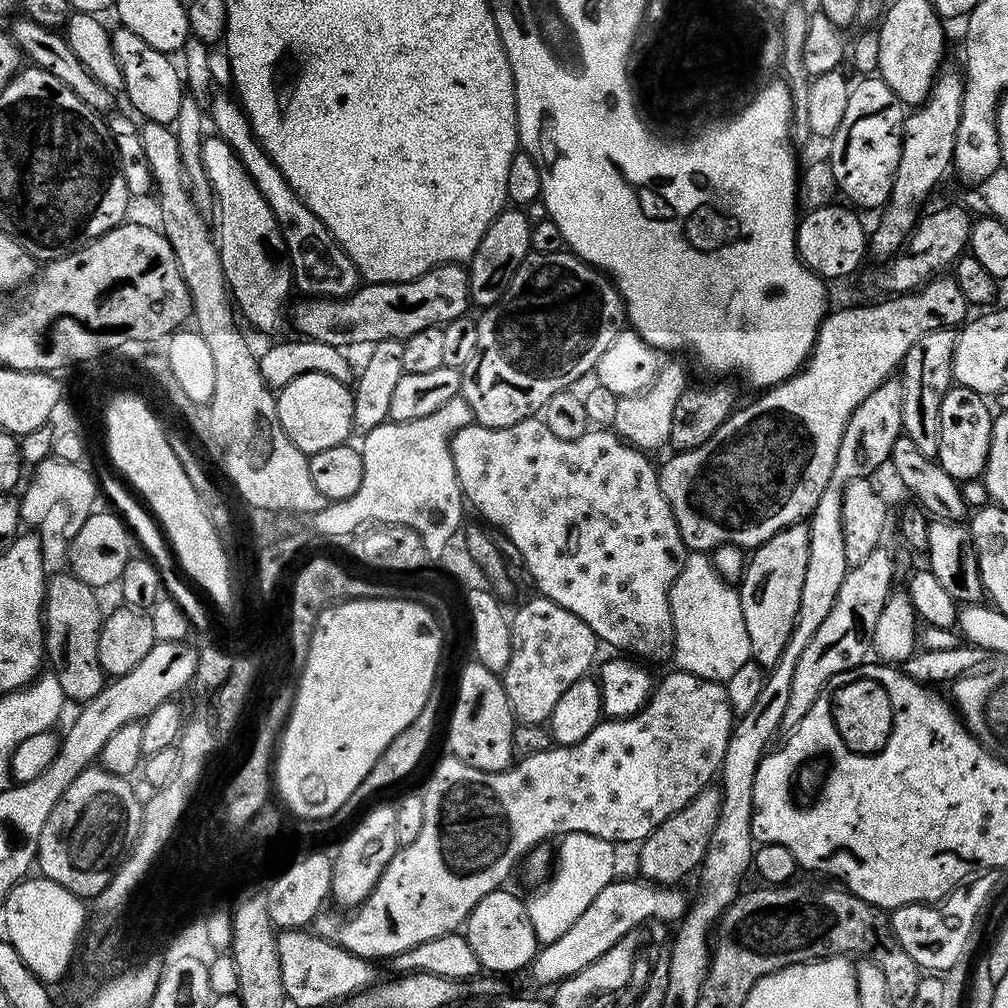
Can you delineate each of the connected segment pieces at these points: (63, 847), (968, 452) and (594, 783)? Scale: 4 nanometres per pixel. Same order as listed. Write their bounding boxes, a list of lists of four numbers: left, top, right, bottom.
[[36,766,143,898],[935,386,994,482],[334,670,734,958]]

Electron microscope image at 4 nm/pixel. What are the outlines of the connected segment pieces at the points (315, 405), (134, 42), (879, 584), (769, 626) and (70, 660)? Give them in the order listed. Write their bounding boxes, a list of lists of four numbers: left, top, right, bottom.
[[276,372,356,454],[110,26,186,125],[781,548,894,730],[738,522,810,670],[44,572,106,704]]

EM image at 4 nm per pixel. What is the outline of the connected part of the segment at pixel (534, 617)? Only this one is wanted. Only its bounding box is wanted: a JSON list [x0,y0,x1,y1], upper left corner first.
[502,595,598,725]

